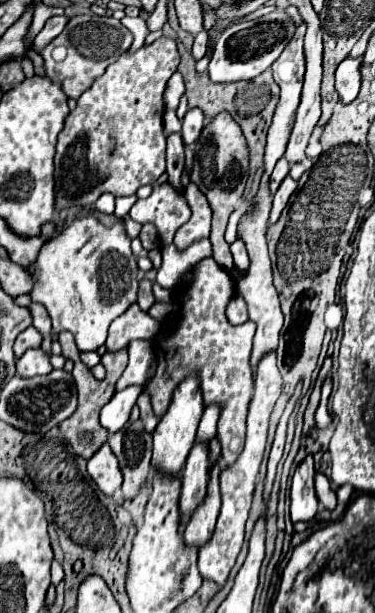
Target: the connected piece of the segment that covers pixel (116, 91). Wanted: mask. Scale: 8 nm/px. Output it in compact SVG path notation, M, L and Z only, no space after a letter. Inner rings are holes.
M160 37L150 45L140 47L134 53L122 53L118 61L114 61L104 75L100 75L90 89L86 89L74 111L68 113L64 121L64 129L58 135L56 145L56 209L76 209L80 205L90 207L102 193L118 195L134 195L138 187L156 183L158 177L166 171L166 137L162 129L164 115L164 99L162 93L166 89L168 79L176 73L180 63L180 55L176 49L176 41L170 37Z

